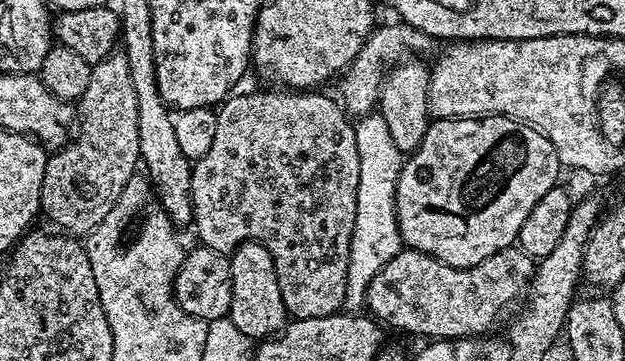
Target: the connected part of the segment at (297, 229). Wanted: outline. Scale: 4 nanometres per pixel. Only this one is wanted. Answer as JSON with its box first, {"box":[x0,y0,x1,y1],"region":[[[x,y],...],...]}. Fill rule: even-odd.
{"box":[192,91,358,320],"region":[[[284,91],[288,93],[240,93],[229,96],[227,100],[219,106],[216,114],[216,122],[218,128],[214,130],[214,144],[210,146],[210,151],[206,151],[206,155],[202,155],[192,165],[192,219],[194,222],[194,230],[200,236],[199,244],[206,249],[213,249],[219,253],[231,255],[238,246],[247,241],[257,241],[262,247],[266,247],[266,251],[270,251],[270,255],[274,259],[274,267],[276,268],[276,278],[280,284],[282,291],[282,303],[286,307],[289,318],[295,320],[316,319],[318,316],[330,316],[337,314],[345,308],[346,302],[346,285],[348,283],[348,268],[350,267],[350,239],[354,231],[354,215],[358,211],[358,139],[356,138],[356,126],[350,120],[349,114],[346,112],[343,104],[335,96],[327,97],[326,94],[320,93],[324,91]]]}

